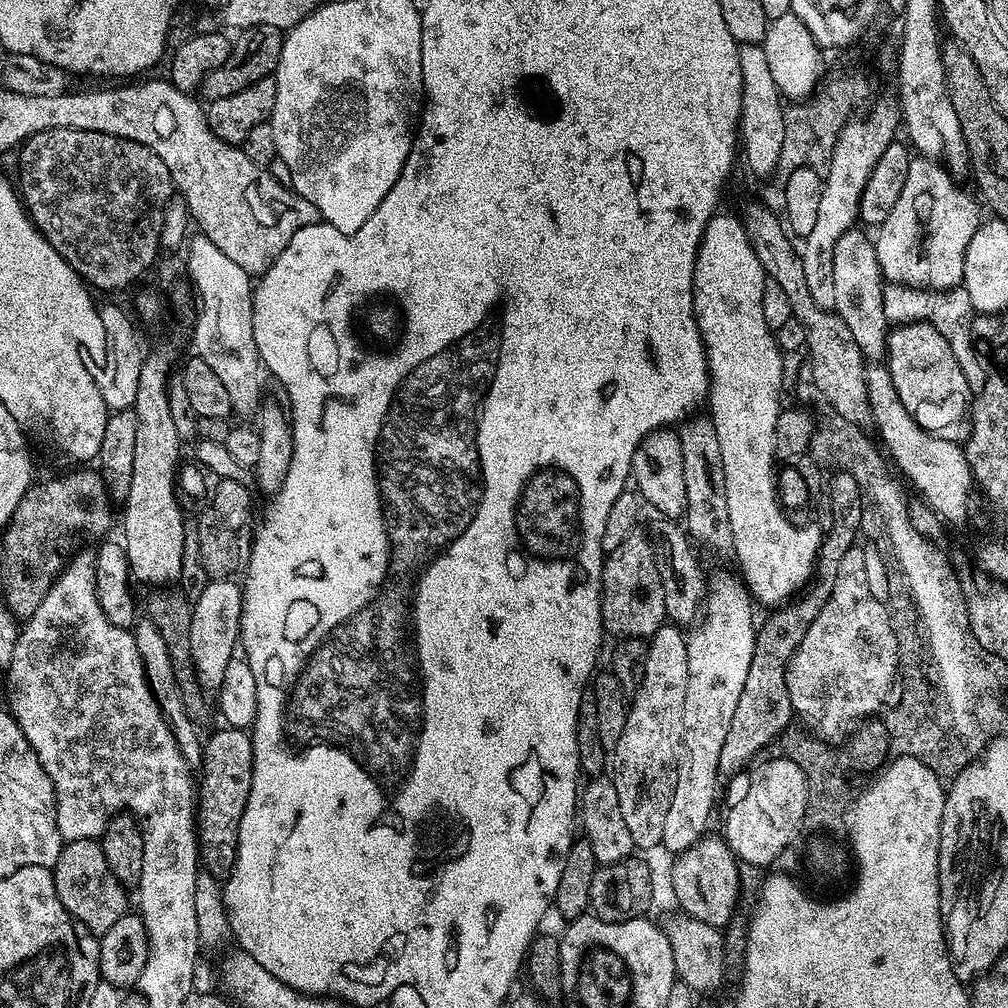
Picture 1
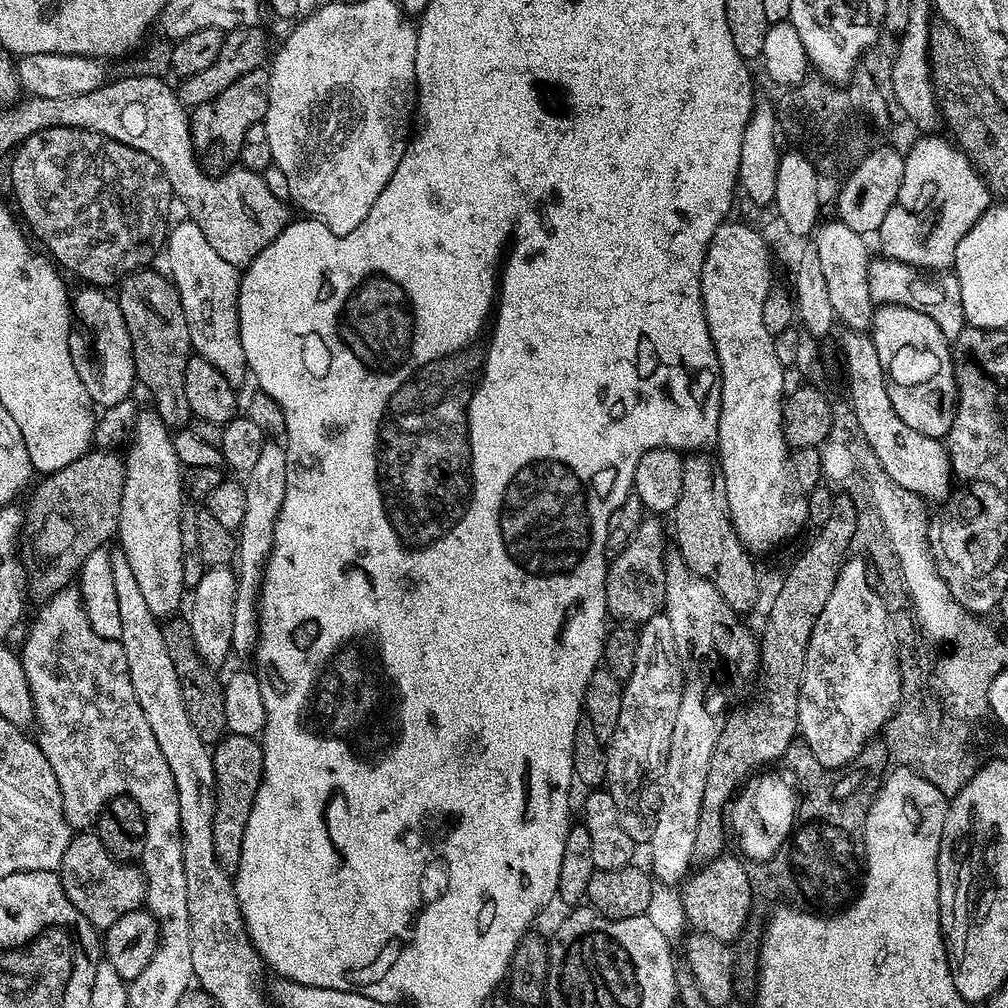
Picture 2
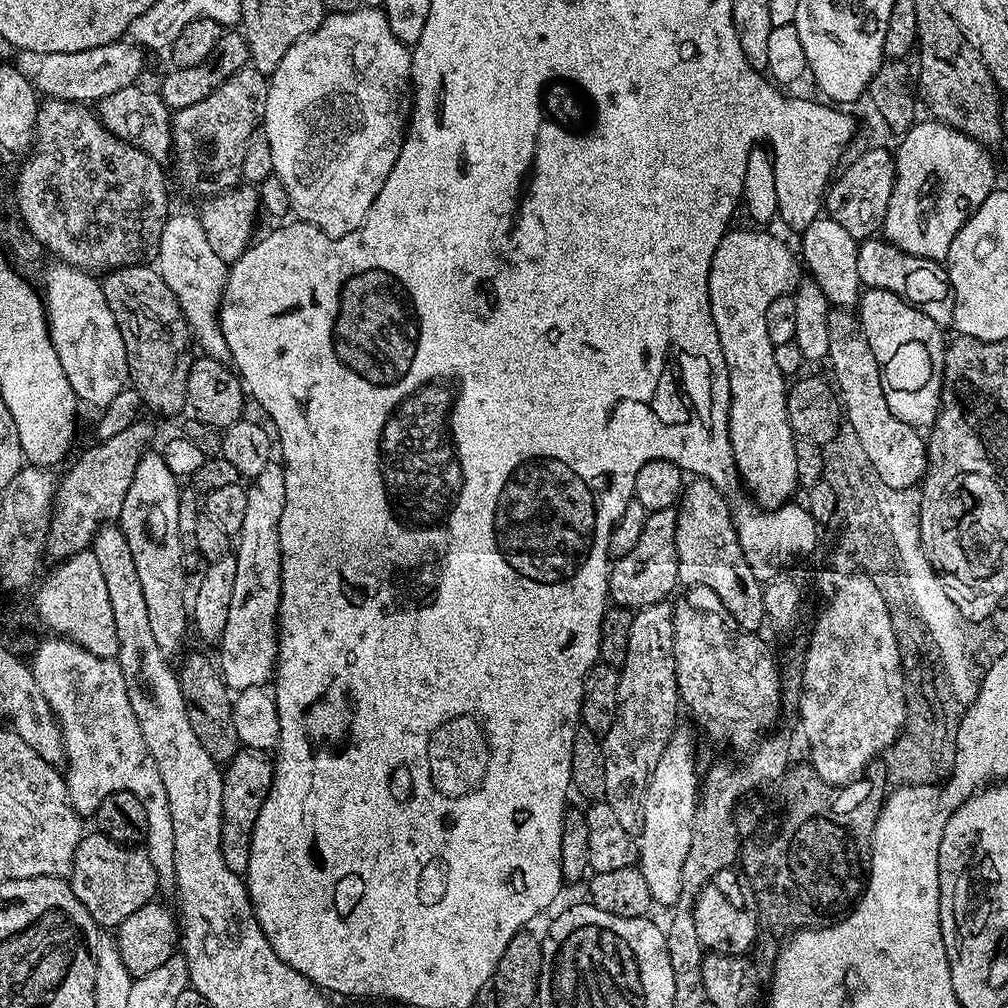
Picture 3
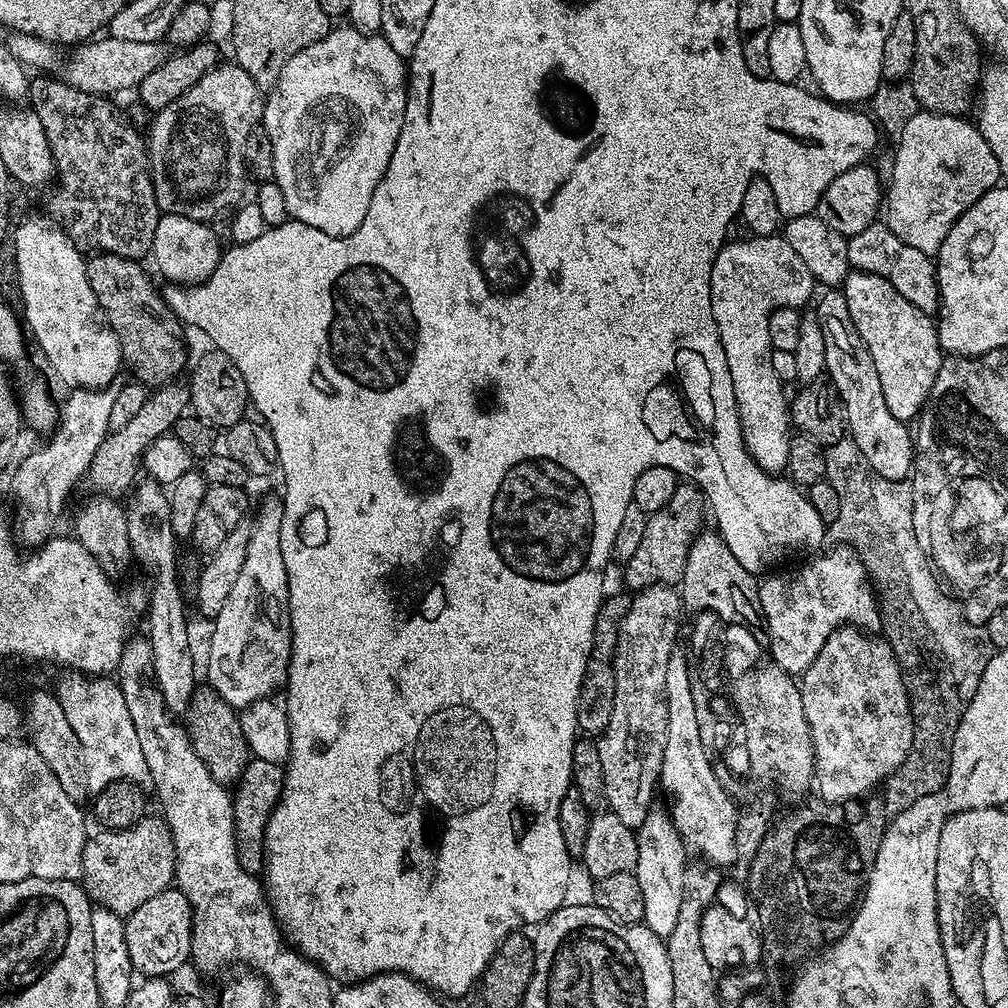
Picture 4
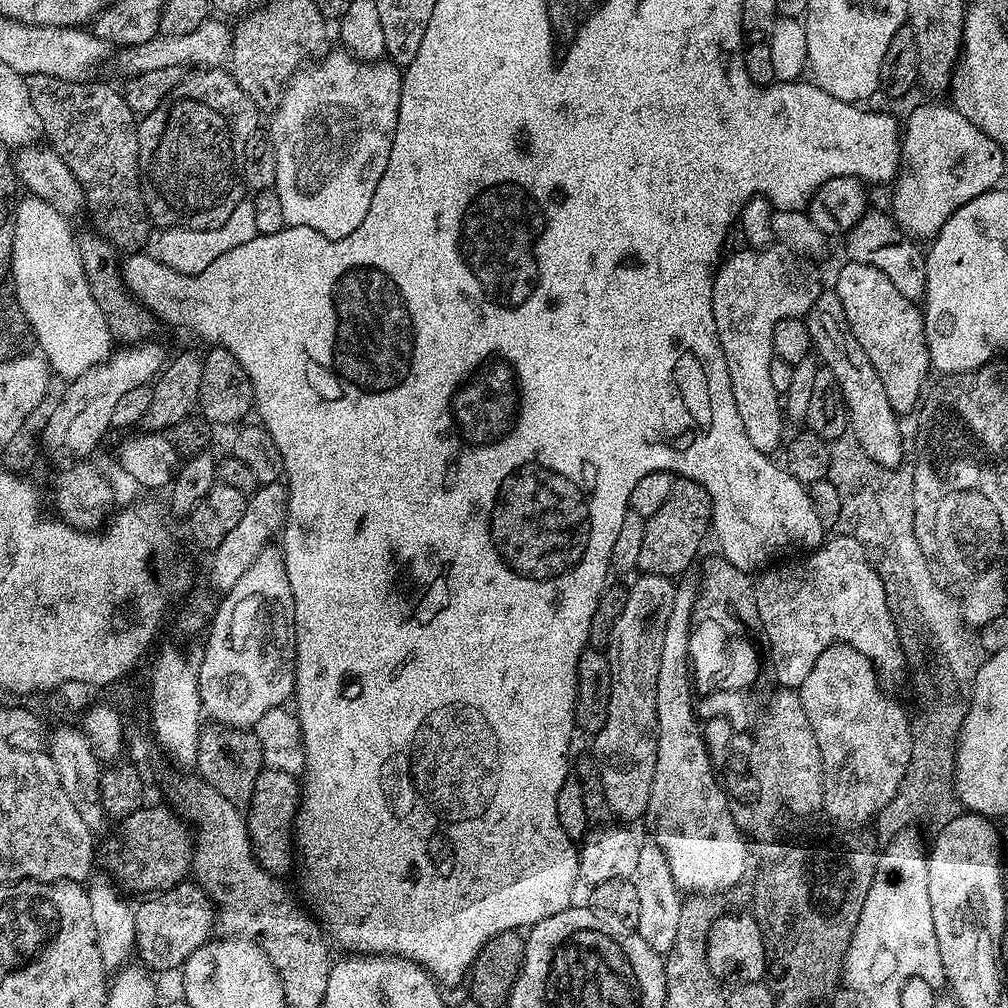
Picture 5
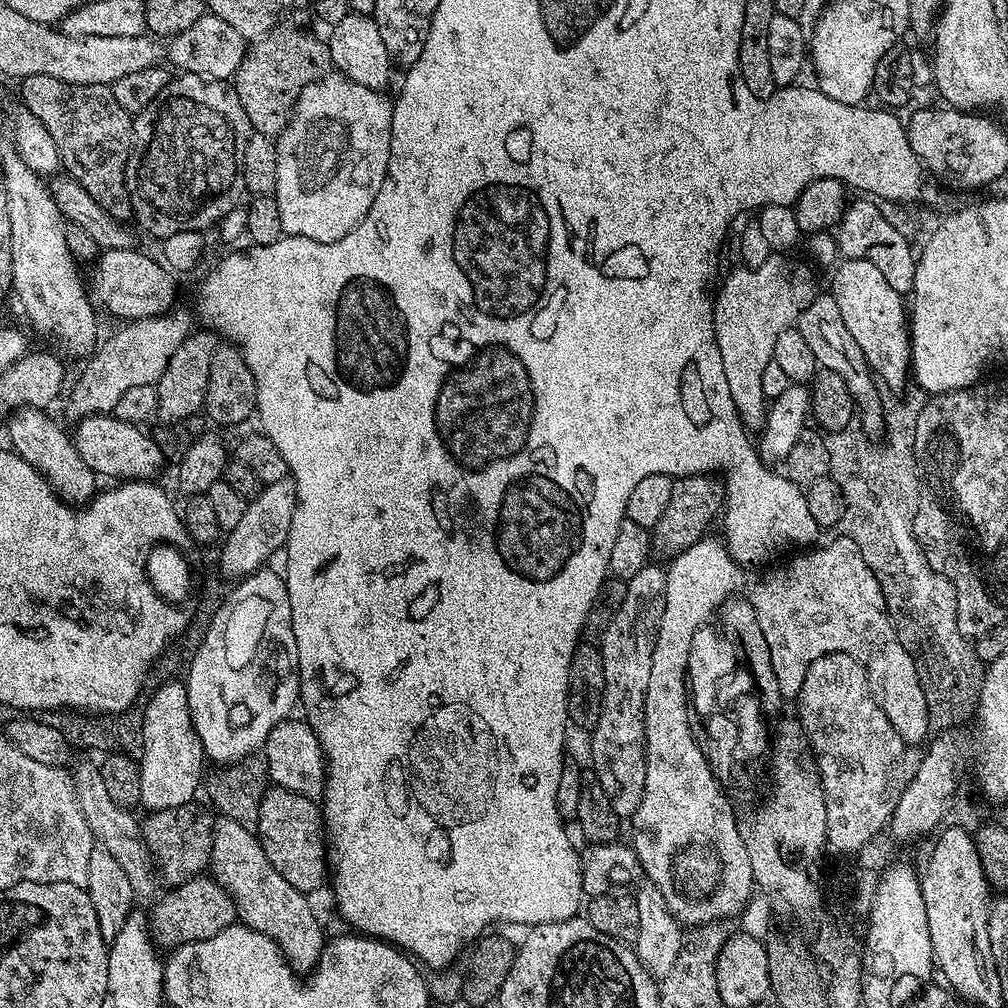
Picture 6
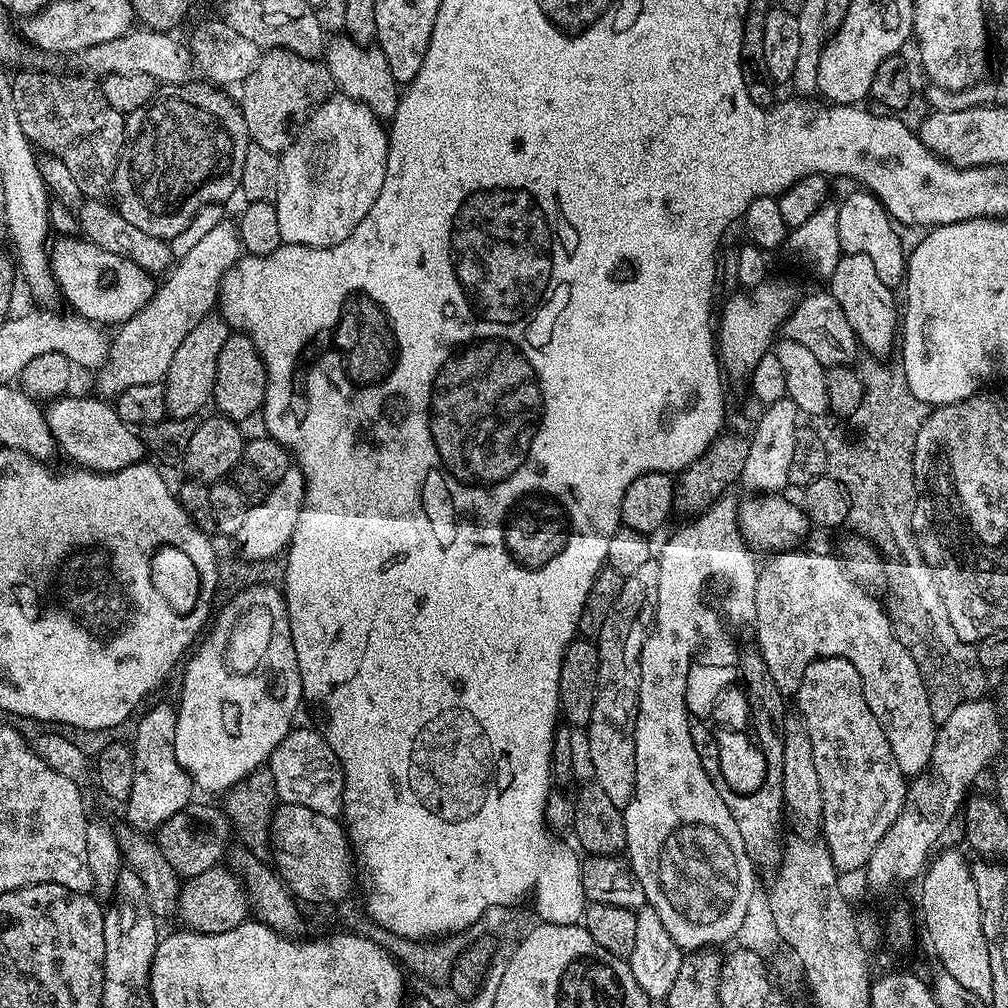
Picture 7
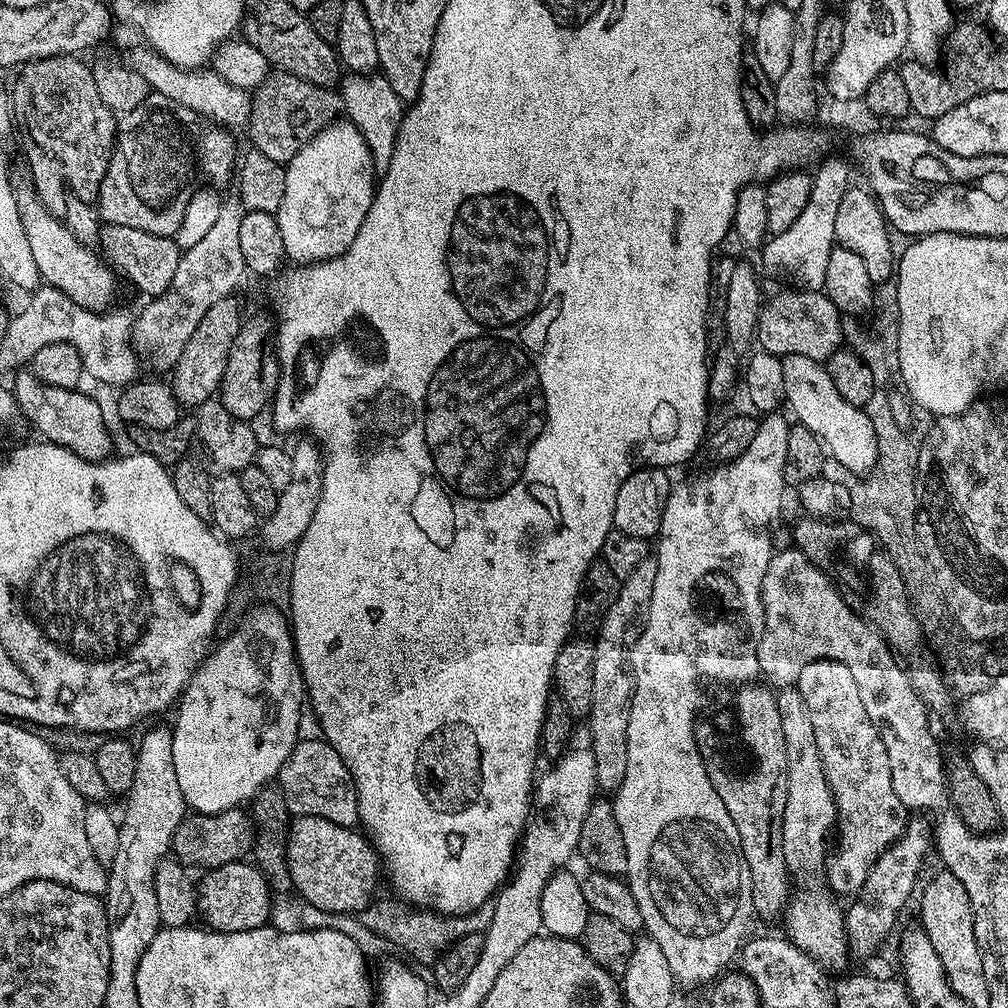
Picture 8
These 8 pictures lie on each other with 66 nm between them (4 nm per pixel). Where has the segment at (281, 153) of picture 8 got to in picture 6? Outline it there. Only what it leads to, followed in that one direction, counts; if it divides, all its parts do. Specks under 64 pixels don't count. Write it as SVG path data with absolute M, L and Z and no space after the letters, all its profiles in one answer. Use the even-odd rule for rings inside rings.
M296 28L280 31L276 30L269 35L259 37L253 43L256 45L253 48L251 45L245 51L234 77L236 96L242 102L242 110L246 110L246 118L250 118L253 132L261 132L262 135L271 138L279 136L292 119L292 114L296 111L296 100L302 94L302 90L316 80L329 75L334 68L331 52L323 39L320 41L318 37L311 36L308 32L299 32Z

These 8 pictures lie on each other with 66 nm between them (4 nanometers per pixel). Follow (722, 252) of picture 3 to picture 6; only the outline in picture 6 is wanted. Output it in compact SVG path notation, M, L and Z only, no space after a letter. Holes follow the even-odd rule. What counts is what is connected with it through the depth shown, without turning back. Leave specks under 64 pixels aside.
M772 254L766 262L757 268L737 266L724 280L724 285L714 296L712 317L714 330L718 338L718 350L722 354L722 370L726 370L726 383L730 386L730 398L734 398L736 413L745 429L760 430L767 418L770 400L764 396L762 390L762 374L766 364L772 360L774 342L782 330L793 327L799 321L800 315L814 302L818 294L816 280L812 272L804 264L791 260L788 254Z

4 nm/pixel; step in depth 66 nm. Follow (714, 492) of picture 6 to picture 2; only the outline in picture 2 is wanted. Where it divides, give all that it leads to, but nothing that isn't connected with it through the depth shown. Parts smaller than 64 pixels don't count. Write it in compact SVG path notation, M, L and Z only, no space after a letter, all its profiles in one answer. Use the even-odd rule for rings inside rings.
M644 519L638 530L634 530L634 538L630 538L626 550L622 550L622 554L618 554L608 565L604 585L608 614L613 621L639 626L657 616L664 607L666 547L664 548L664 528L656 520L659 519Z

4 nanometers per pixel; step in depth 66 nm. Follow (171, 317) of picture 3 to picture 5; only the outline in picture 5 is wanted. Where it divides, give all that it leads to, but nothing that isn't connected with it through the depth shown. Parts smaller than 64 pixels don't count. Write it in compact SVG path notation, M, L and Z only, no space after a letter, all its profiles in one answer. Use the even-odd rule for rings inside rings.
M90 231L76 236L76 246L82 261L82 270L86 274L87 285L94 300L98 302L113 339L122 344L141 343L151 339L158 327L159 320L144 305L129 295L124 285L123 271L117 249L99 233Z

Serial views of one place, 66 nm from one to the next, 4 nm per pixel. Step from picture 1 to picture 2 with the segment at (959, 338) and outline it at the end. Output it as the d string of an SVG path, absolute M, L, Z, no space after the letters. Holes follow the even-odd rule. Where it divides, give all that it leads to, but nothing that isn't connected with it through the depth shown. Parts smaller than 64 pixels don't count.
M872 258L868 262L870 294L877 305L897 304L898 306L913 308L930 318L934 318L934 322L938 322L938 330L942 330L944 336L955 338L959 335L960 331L965 328L966 321L964 311L962 310L962 294L960 293L958 278L955 274L922 274L921 269L910 266L909 264L903 264L897 260L887 258L879 259Z

